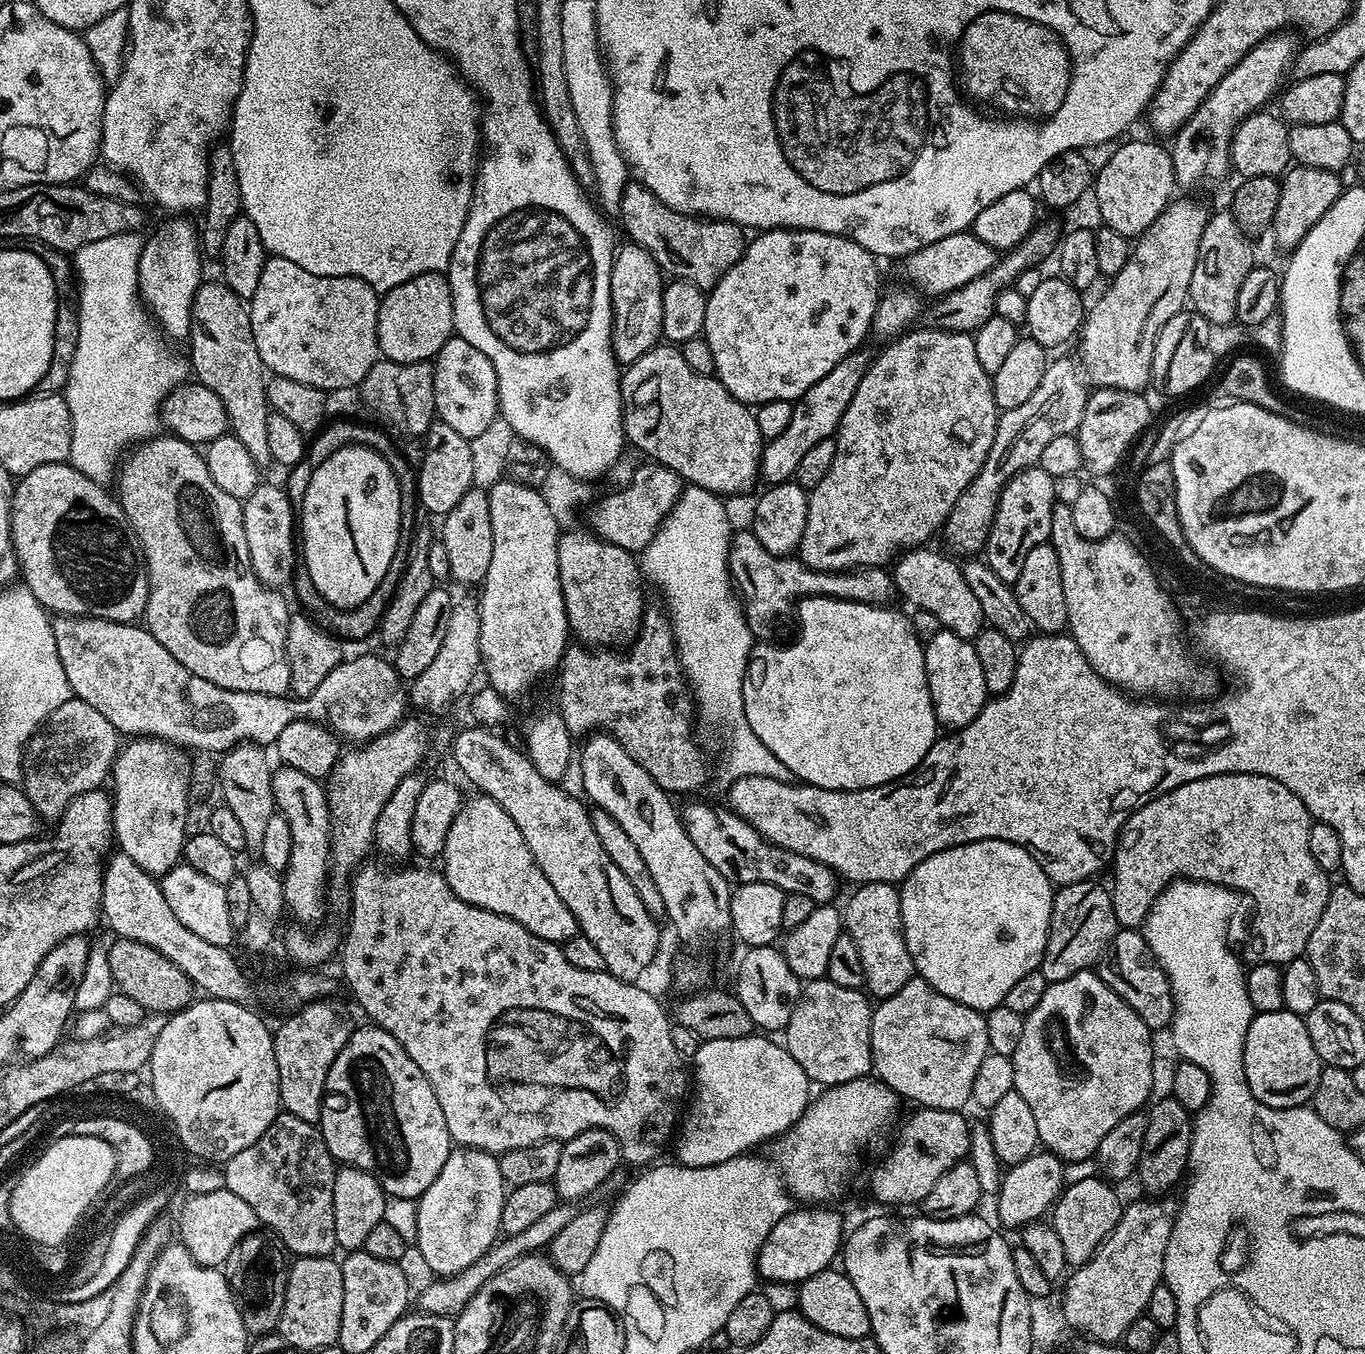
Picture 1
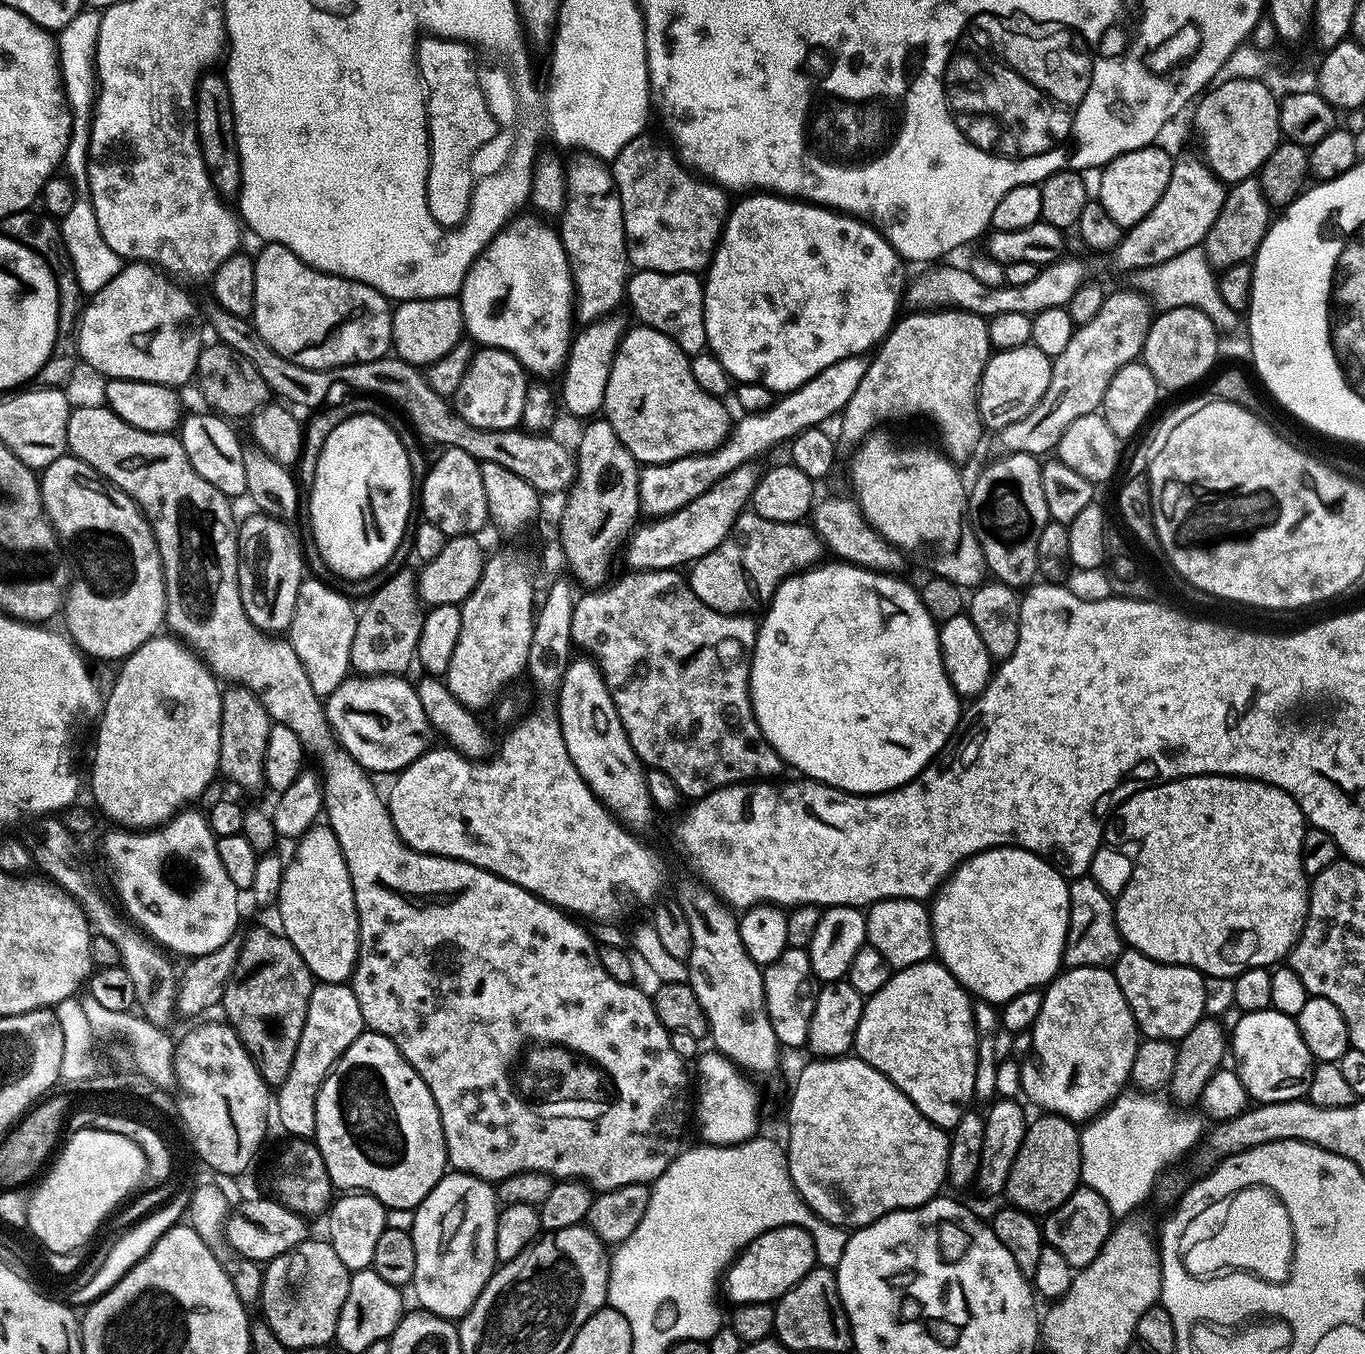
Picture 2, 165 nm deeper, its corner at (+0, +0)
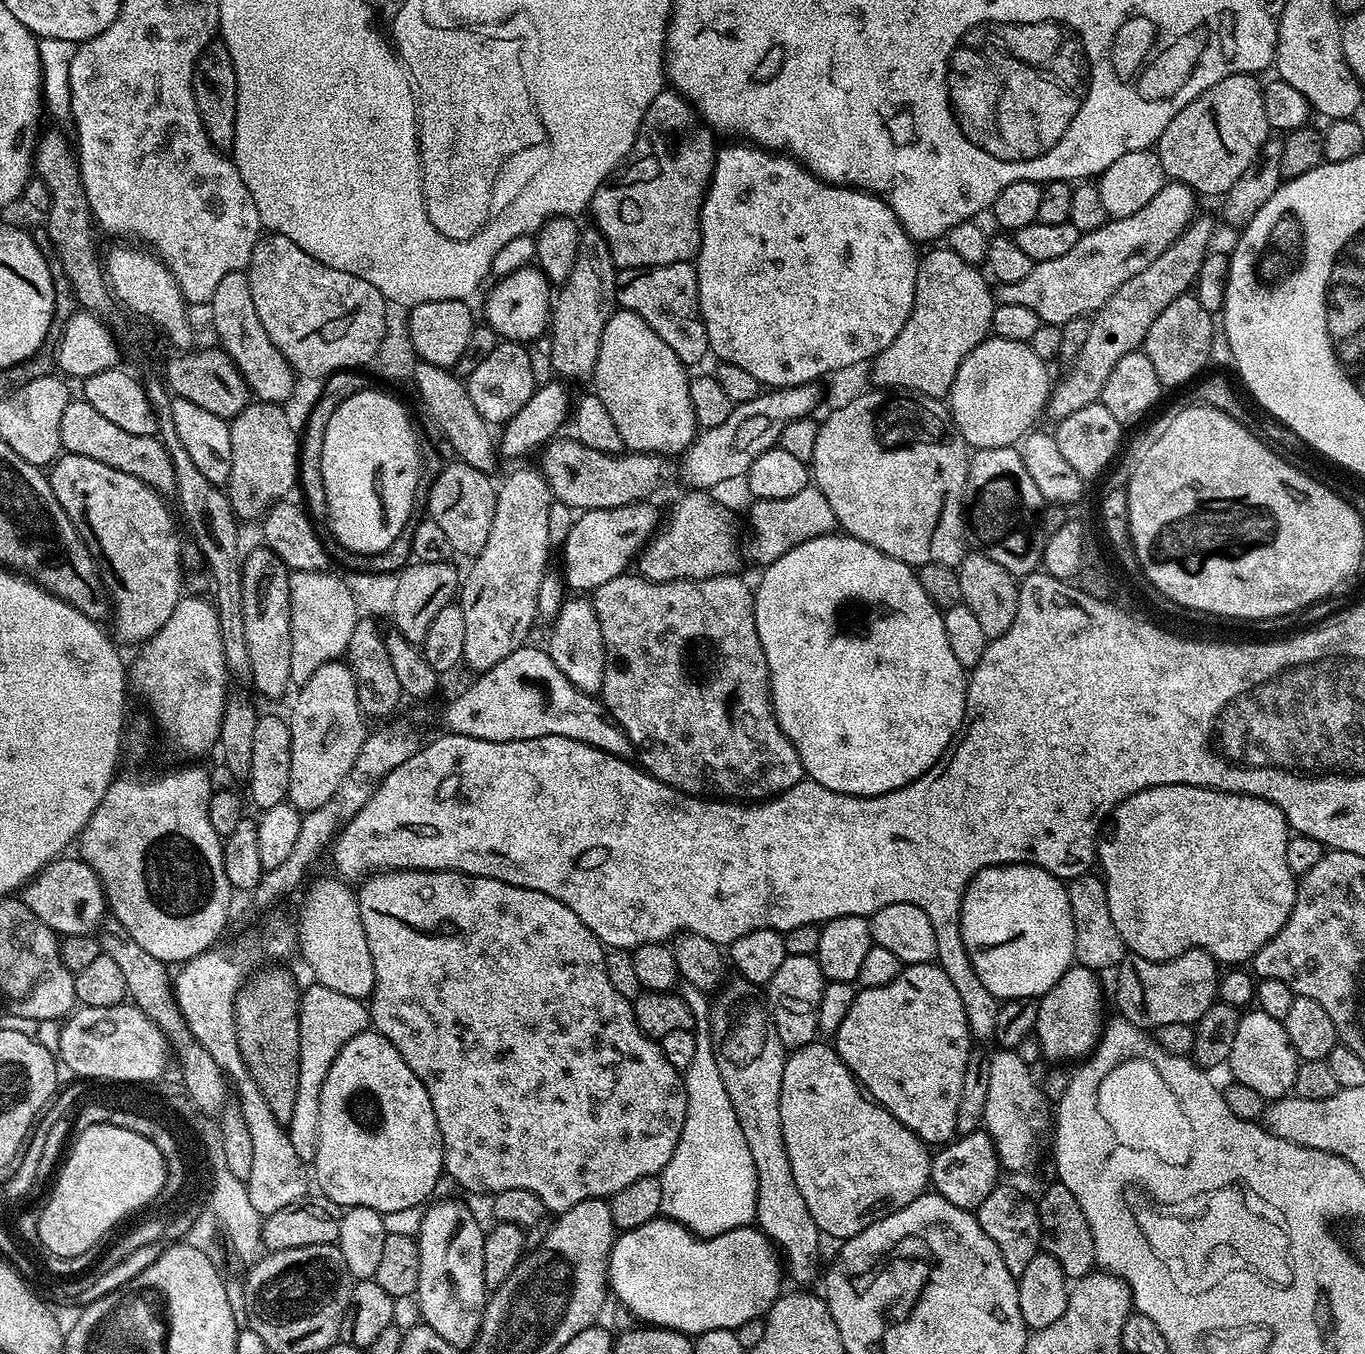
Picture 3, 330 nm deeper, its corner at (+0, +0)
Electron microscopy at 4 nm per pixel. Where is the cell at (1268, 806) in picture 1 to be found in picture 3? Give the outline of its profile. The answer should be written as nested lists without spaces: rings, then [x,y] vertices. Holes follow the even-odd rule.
[[[1167,784],[1147,788],[1126,798],[1108,817],[1096,842],[1098,868],[1101,868],[1099,871],[1106,886],[1106,902],[1110,902],[1110,919],[1114,921],[1114,930],[1118,930],[1125,949],[1131,955],[1147,960],[1172,960],[1186,950],[1201,948],[1221,965],[1247,965],[1256,957],[1258,950],[1262,950],[1262,946],[1266,946],[1266,942],[1270,942],[1270,938],[1274,938],[1274,934],[1286,926],[1286,918],[1290,918],[1290,910],[1294,910],[1298,877],[1292,873],[1290,866],[1286,866],[1286,842],[1289,835],[1290,829],[1282,810],[1257,796],[1219,792],[1202,786]]]

